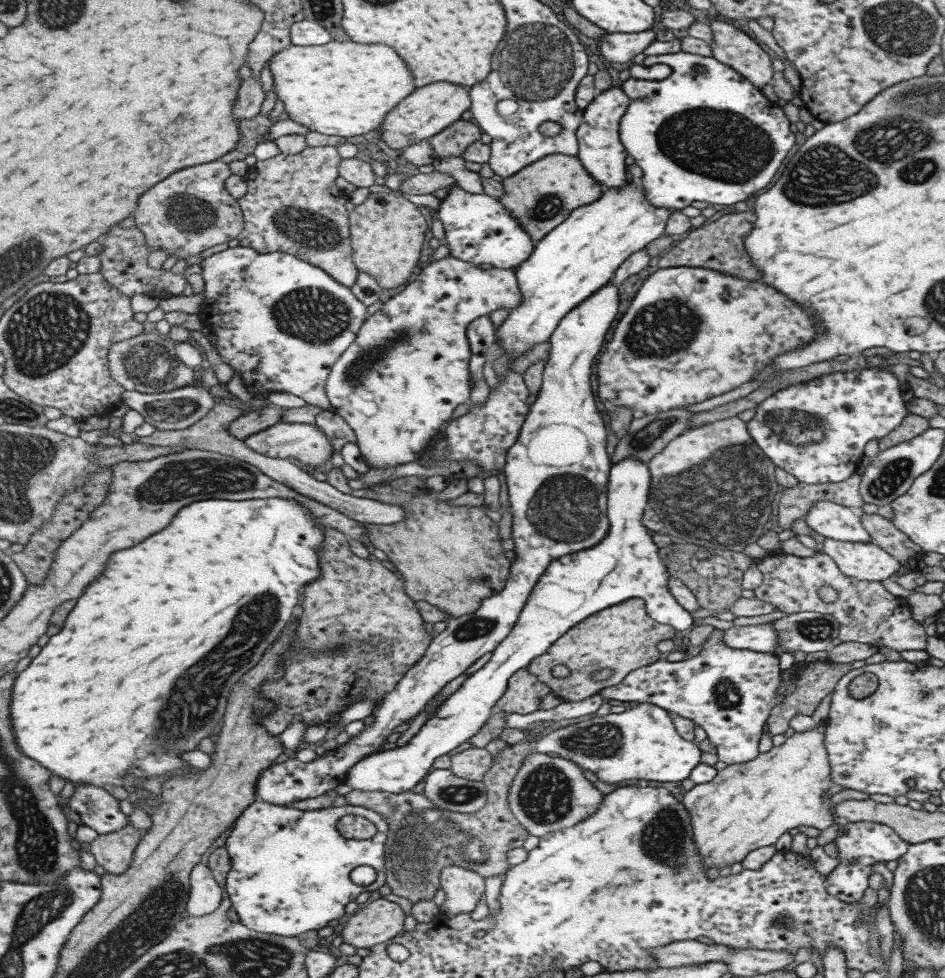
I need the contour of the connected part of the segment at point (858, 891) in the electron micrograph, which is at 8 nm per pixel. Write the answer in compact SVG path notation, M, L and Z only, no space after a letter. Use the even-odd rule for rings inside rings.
M849 822L843 826L841 834L833 840L837 849L837 865L826 876L825 892L841 902L853 904L859 900L867 888L867 877L877 862L898 860L907 852L909 844L893 830L875 822Z

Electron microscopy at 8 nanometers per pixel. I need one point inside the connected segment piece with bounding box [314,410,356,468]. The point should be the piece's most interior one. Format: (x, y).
(336, 430)

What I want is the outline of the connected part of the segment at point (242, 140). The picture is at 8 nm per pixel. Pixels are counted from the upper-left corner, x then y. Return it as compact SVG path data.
M256 114L251 118L245 118L238 124L239 140L228 153L222 154L218 160L228 164L231 161L242 161L247 154L252 154L256 144L267 141L266 134L268 128L275 122L286 118L286 114L281 114L277 120L271 120L268 115Z

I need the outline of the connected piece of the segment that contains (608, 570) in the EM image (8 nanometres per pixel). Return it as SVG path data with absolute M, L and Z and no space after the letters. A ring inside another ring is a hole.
M627 457L610 465L606 486L606 517L608 518L607 534L600 540L599 543L597 543L595 546L592 546L591 548L583 549L577 551L576 553L567 554L565 556L559 557L558 559L552 560L549 566L547 566L547 569L543 572L543 575L537 579L535 586L533 586L531 589L531 592L527 597L527 602L525 602L525 606L523 606L519 616L517 617L517 622L515 622L513 628L509 631L509 634L490 652L490 657L486 660L486 663L481 666L479 670L476 670L473 672L473 674L468 675L462 684L451 695L449 695L449 697L440 703L435 712L429 718L427 718L418 732L414 734L404 745L400 747L394 747L393 749L376 751L375 753L370 754L369 756L366 756L365 758L362 758L353 764L344 778L344 784L347 785L347 787L357 791L381 791L393 794L411 792L411 789L419 781L423 780L425 775L427 775L427 773L432 769L432 762L435 760L435 758L440 757L442 754L447 754L449 750L453 750L453 748L459 746L459 744L463 744L463 742L466 742L466 740L470 740L470 738L480 729L480 726L489 720L490 714L495 711L496 702L505 692L507 679L513 673L515 673L516 670L525 667L527 664L529 664L530 660L533 660L533 658L536 656L543 654L549 648L549 646L552 645L552 642L555 641L556 638L559 638L564 632L567 632L567 630L571 629L572 626L575 626L577 623L583 621L584 618L599 612L600 610L609 608L609 606L619 604L620 602L626 601L630 598L640 598L644 602L644 609L646 610L647 616L652 618L655 622L673 627L677 632L687 632L687 630L689 630L690 626L693 624L693 618L691 618L691 615L689 615L689 613L673 598L673 595L669 594L669 574L667 573L667 569L665 569L663 562L660 560L658 548L651 540L651 532L645 528L640 521L644 508L648 506L649 481L650 474L648 467L646 466L646 463L642 463L639 459Z

